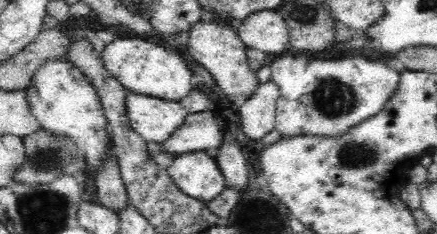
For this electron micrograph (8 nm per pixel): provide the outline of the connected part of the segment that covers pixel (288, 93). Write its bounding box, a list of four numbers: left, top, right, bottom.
[268,53,400,136]

